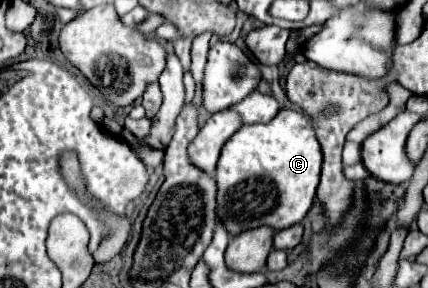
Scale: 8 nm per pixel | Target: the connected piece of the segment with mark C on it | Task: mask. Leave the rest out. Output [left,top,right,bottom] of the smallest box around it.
[218,109,322,237]

